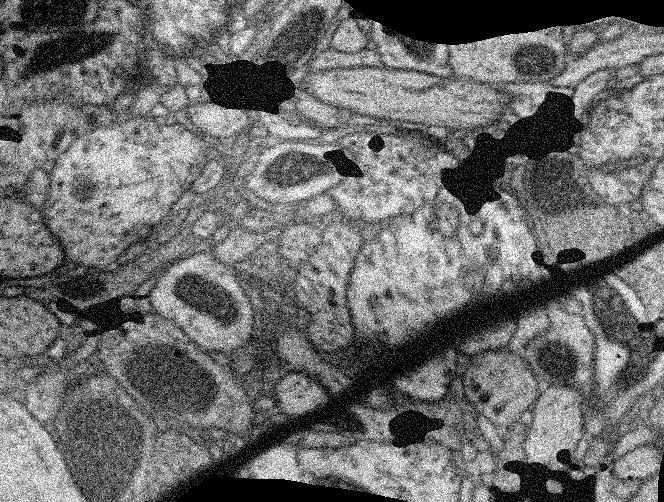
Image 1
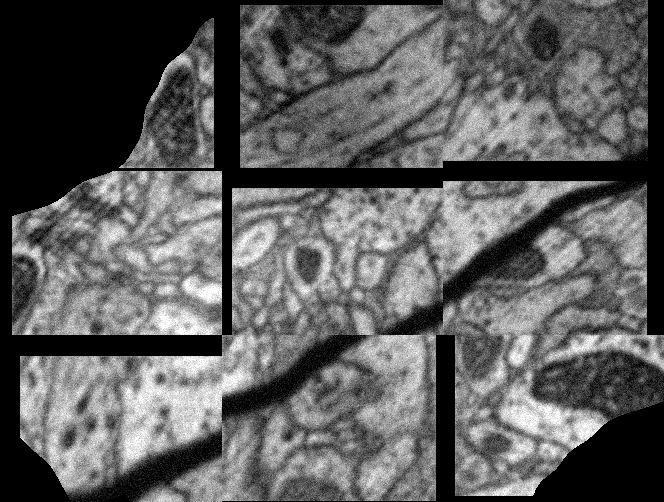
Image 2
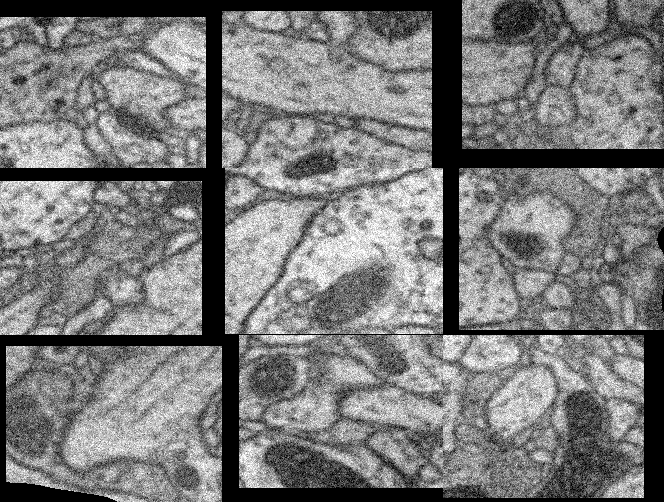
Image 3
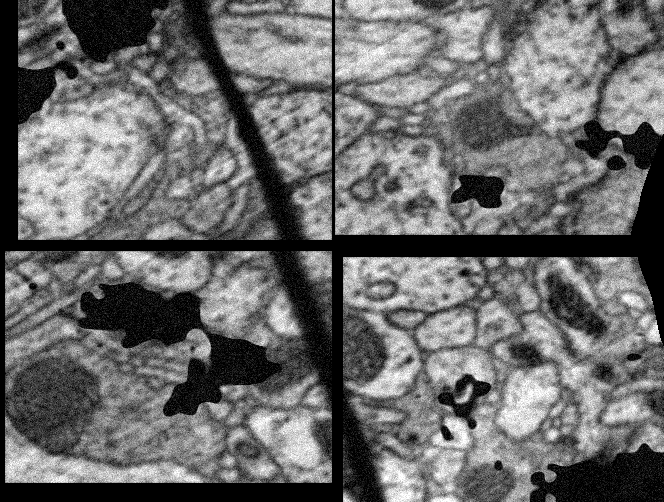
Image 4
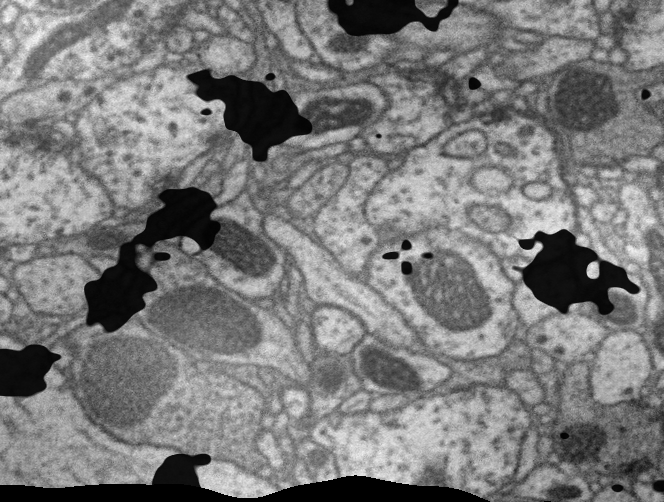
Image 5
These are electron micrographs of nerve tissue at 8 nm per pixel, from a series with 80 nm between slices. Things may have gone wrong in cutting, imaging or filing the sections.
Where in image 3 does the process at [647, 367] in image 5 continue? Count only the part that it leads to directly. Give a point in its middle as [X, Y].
[515, 405]

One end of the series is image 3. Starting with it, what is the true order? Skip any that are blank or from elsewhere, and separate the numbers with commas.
3, 2, 4, 1, 5

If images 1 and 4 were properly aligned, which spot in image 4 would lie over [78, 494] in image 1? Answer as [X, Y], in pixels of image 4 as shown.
[23, 440]

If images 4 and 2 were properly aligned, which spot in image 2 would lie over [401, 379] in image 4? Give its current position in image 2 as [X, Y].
[565, 259]

